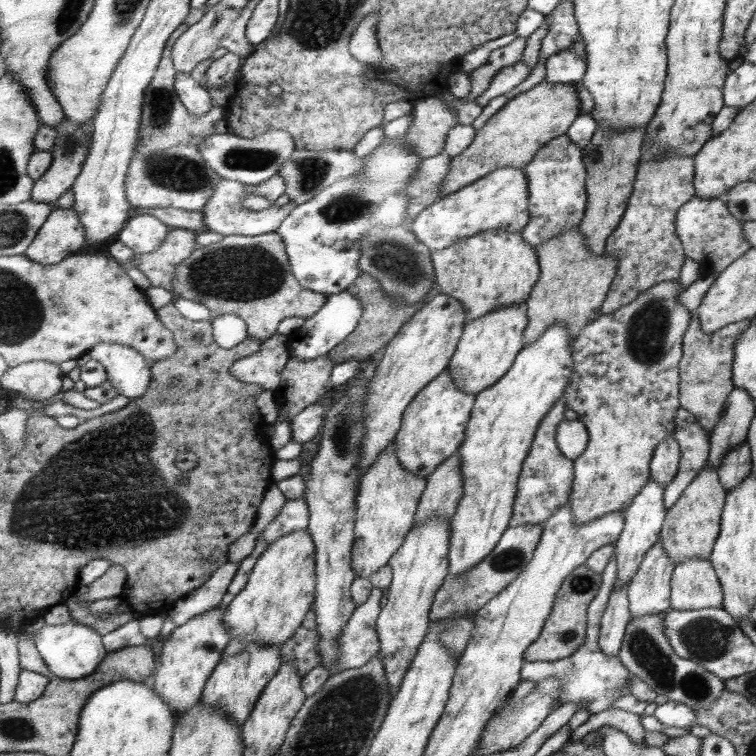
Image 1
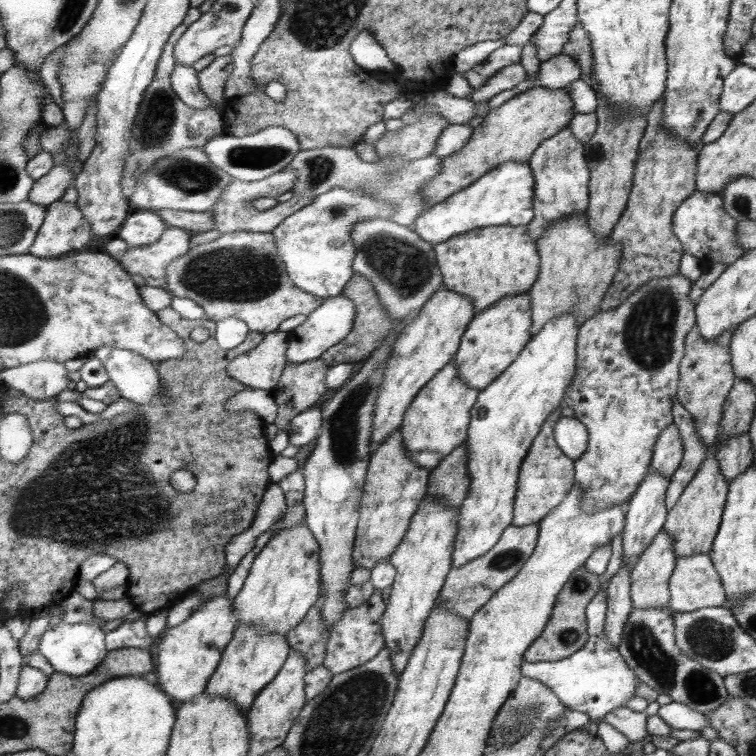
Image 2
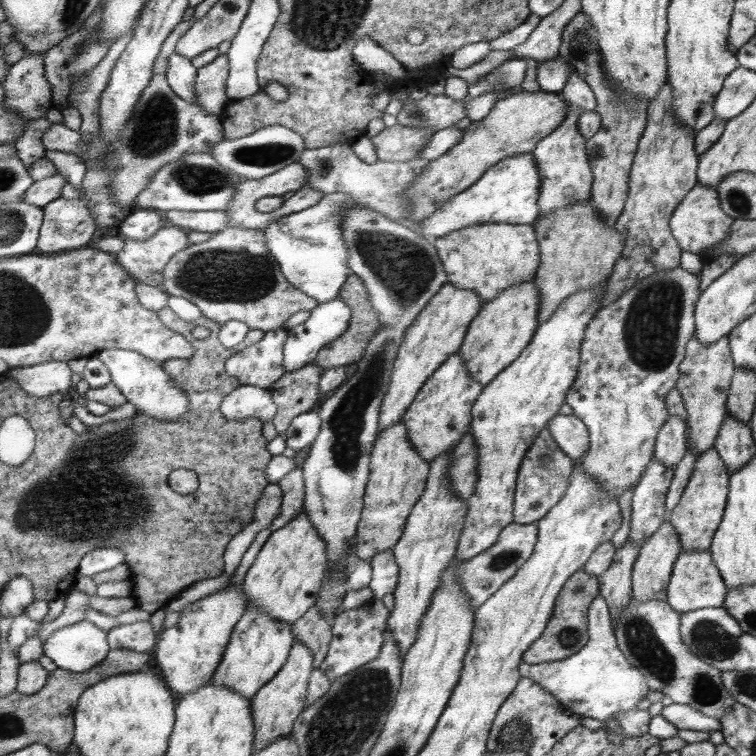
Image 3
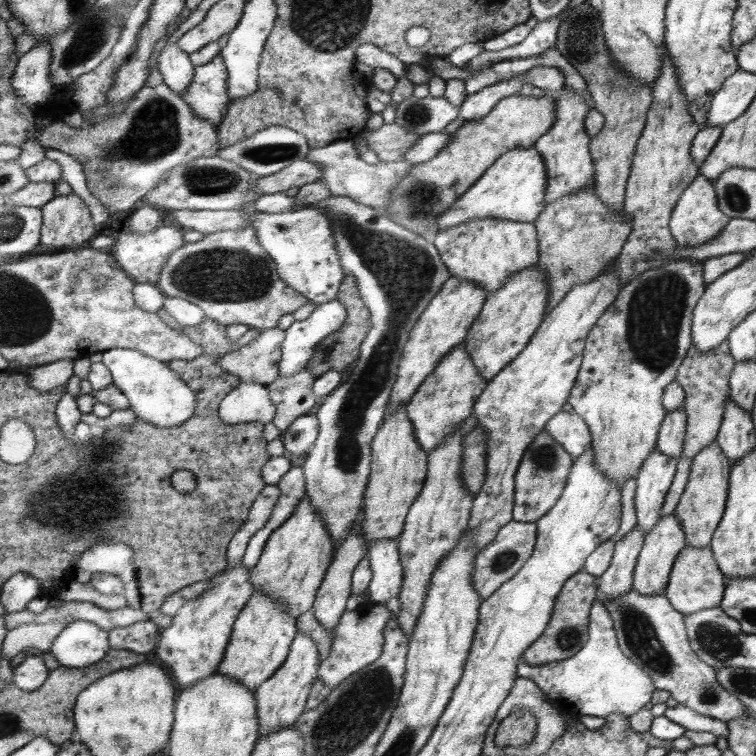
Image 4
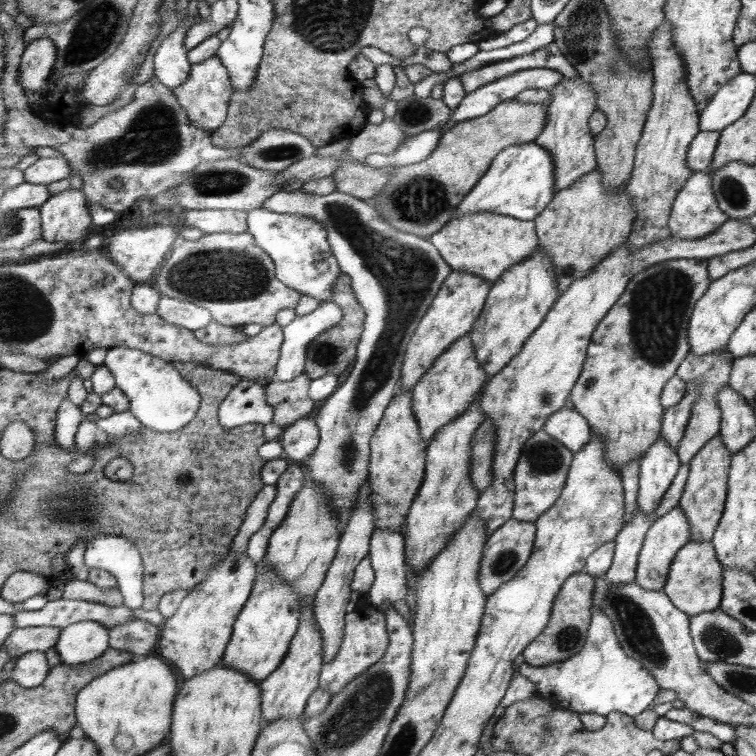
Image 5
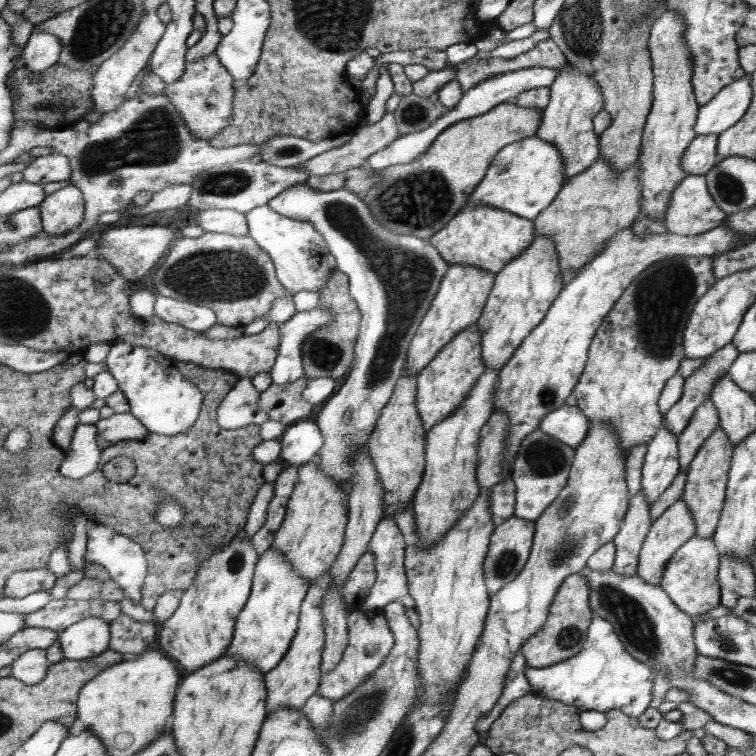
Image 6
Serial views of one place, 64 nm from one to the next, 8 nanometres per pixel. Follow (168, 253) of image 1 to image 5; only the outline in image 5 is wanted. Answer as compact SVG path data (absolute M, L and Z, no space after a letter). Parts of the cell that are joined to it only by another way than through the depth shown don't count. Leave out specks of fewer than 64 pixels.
M155 224L151 227L139 226L137 229L119 230L107 238L110 246L103 252L116 263L116 266L120 266L121 270L124 270L124 274L129 279L133 282L139 280L139 284L141 284L143 280L151 280L155 276L155 270L163 264L163 260L166 260L167 252L175 246L177 227L178 224L173 228L171 228L171 224L165 226Z

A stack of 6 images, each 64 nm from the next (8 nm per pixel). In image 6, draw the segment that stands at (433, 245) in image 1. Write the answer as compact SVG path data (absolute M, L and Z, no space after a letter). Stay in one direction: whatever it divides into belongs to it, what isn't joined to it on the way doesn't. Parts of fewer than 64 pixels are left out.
M533 136L500 150L468 204L493 205L534 221L557 198L567 181L567 165L561 149L539 136Z

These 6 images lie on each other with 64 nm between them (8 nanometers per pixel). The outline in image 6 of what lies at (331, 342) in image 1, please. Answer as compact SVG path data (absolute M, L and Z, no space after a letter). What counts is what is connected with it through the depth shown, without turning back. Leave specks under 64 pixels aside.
M321 308L310 311L296 311L291 319L280 324L281 344L277 362L271 369L271 378L275 384L293 384L306 376L303 360L303 343L313 335L321 325L335 319L331 310Z

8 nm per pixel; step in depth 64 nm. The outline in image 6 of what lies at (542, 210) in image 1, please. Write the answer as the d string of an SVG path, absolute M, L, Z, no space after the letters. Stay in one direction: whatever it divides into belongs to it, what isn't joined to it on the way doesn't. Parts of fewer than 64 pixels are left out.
M571 63L558 72L557 80L553 82L550 89L552 96L550 103L543 111L537 136L561 149L565 157L565 165L567 165L567 180L569 180L584 172L599 156L599 136L593 131L592 120L604 108L603 92L597 85L596 79L584 74Z

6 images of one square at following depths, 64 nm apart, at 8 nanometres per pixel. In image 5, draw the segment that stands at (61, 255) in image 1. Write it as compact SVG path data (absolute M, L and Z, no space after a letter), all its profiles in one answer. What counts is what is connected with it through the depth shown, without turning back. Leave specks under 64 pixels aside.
M81 189L51 195L43 206L42 236L47 241L84 242L94 224L88 198Z

